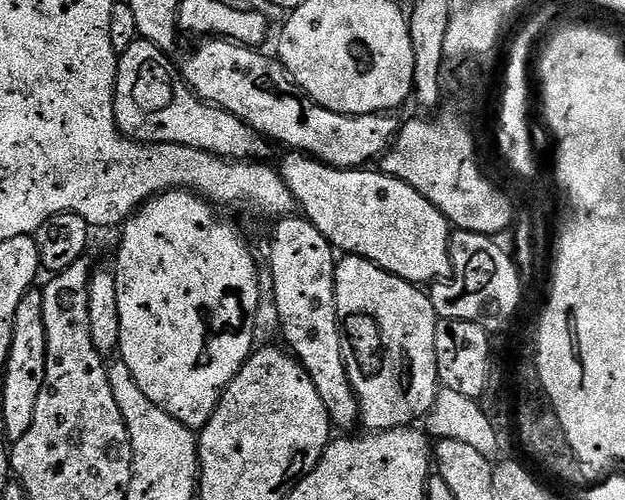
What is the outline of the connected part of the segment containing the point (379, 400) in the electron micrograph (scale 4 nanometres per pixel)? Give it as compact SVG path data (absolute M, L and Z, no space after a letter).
M357 254L342 257L335 272L335 308L341 325L343 356L351 388L359 404L359 422L369 432L420 423L435 404L439 383L435 360L435 328L439 321L428 293Z

